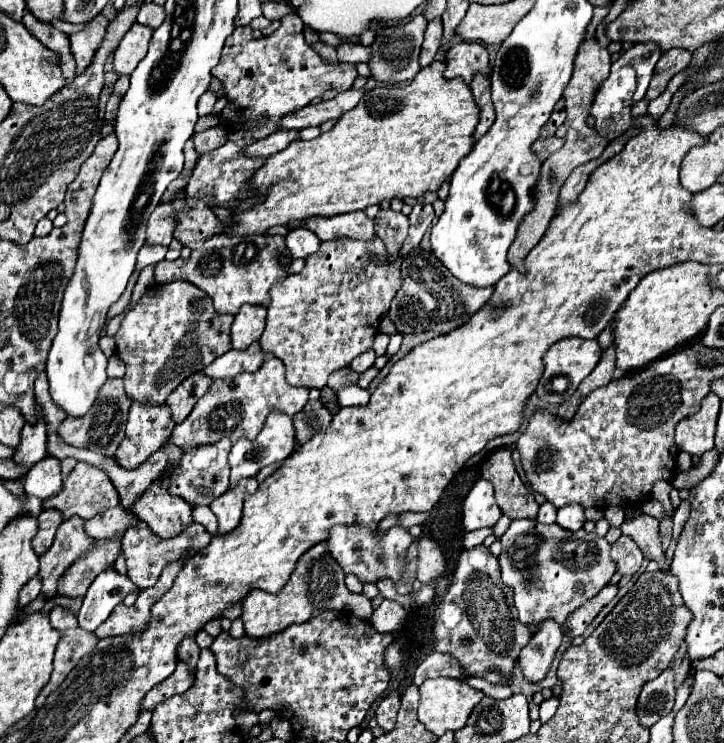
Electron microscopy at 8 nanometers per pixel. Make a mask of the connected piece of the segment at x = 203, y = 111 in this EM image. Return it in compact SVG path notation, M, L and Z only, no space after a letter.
M207 90L207 93L204 93L198 101L198 115L201 115L201 117L203 117L203 115L211 115L211 109L213 109L217 98L215 93Z

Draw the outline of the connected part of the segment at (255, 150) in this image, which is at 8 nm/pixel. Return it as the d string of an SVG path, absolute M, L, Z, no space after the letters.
M281 129L281 131L273 133L273 135L269 135L267 139L253 143L245 153L249 157L269 157L273 153L283 151L291 141L299 141L299 139L301 139L299 131L295 131L295 129Z

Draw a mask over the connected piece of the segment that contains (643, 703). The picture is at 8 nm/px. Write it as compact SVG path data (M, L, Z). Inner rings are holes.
M665 669L657 679L649 681L639 695L637 715L641 725L651 727L653 723L657 723L661 717L665 717L665 713L673 709L673 703L675 703L675 673L673 669Z

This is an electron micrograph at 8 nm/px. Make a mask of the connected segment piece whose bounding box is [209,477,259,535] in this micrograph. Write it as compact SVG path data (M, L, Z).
M245 477L235 487L231 487L225 495L215 499L209 507L219 519L219 533L225 535L233 531L241 521L241 509L243 509L243 497L245 493L253 493L257 489L257 477Z

